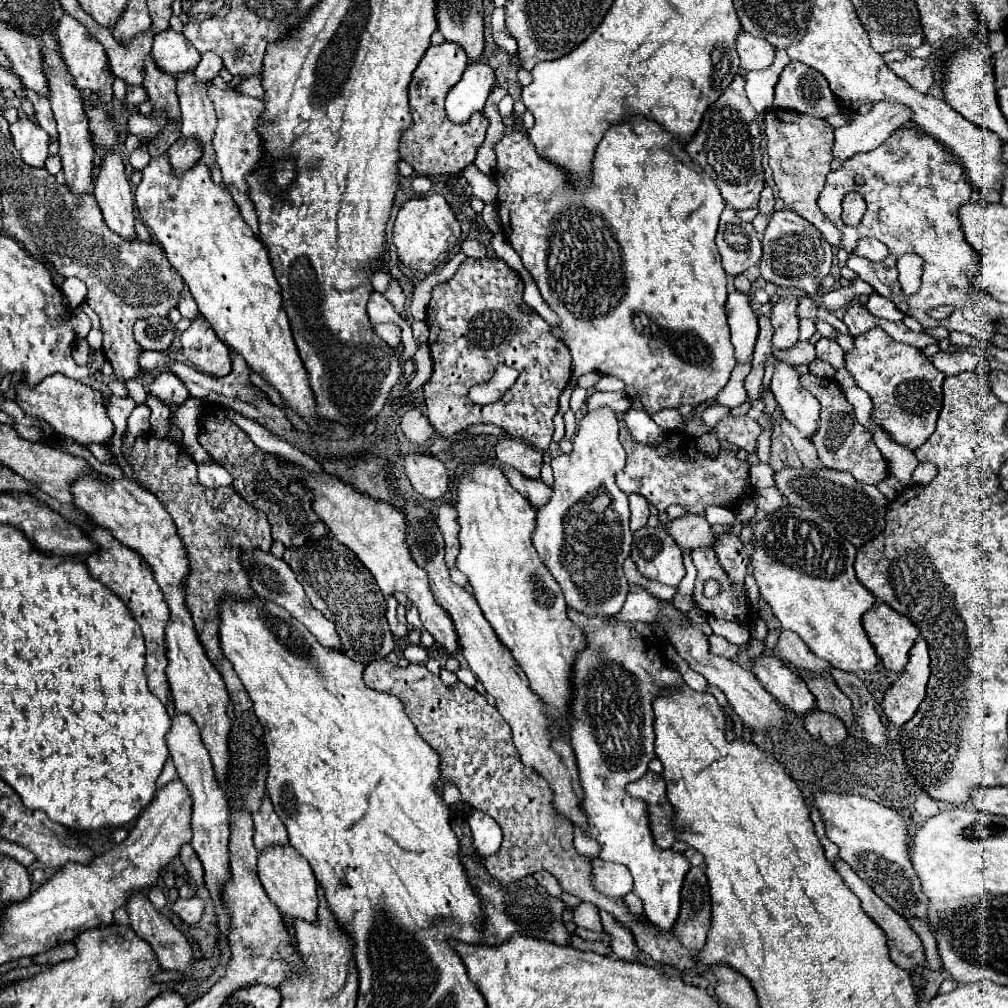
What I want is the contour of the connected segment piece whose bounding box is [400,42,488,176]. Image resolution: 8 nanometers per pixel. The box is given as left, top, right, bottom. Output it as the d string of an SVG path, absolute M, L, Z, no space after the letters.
M444 42L438 46L430 46L412 74L410 114L414 122L402 134L400 156L416 170L416 174L434 176L434 174L462 172L468 164L474 162L476 152L486 138L488 120L481 112L473 114L468 123L456 125L448 120L446 110L444 110L446 94L462 78L466 66L468 66L468 56L464 48L454 42Z

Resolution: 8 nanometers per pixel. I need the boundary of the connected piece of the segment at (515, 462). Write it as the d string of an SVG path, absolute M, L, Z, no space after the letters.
M500 436L496 444L496 458L518 472L522 472L526 478L540 478L540 466L542 466L542 452L532 448L530 444L512 438L512 436Z

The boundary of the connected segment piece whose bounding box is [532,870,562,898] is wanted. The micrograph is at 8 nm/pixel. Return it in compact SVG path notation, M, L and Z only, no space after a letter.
M540 870L540 872L534 872L532 874L534 878L536 878L536 882L550 894L550 896L554 896L554 898L560 898L560 894L562 894L562 888L560 888L560 884L558 884L558 880L554 880L554 876L550 876L550 872L546 872L546 870Z

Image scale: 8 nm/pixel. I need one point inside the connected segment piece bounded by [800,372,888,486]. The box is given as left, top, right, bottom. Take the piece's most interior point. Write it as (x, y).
(843, 444)

